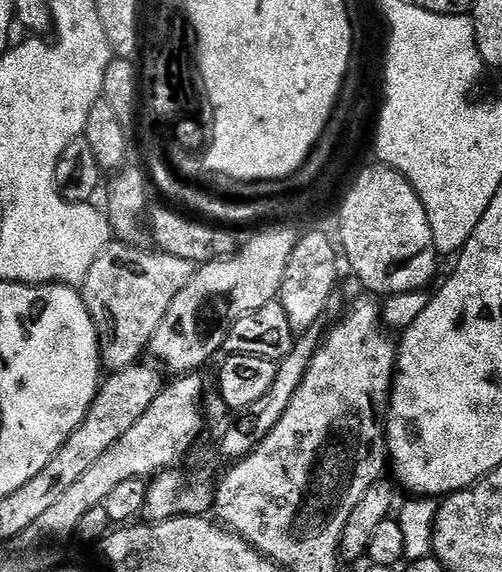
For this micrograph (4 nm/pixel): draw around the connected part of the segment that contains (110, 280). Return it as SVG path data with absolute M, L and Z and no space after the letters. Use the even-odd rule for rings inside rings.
M111 243L92 262L92 270L88 270L80 285L82 300L98 331L103 369L110 372L119 372L143 359L156 326L164 322L164 314L172 306L172 298L184 290L196 271L196 265L184 258L146 250L133 244Z

